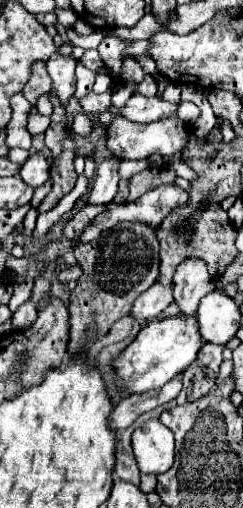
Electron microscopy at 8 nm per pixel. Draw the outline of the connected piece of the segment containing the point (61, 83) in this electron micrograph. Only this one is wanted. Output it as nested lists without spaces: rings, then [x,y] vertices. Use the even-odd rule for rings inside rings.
[[[52,54],[52,60],[48,60],[46,70],[52,78],[52,94],[60,100],[62,106],[68,106],[70,98],[74,96],[76,90],[76,60],[72,56],[62,56],[62,54]]]

